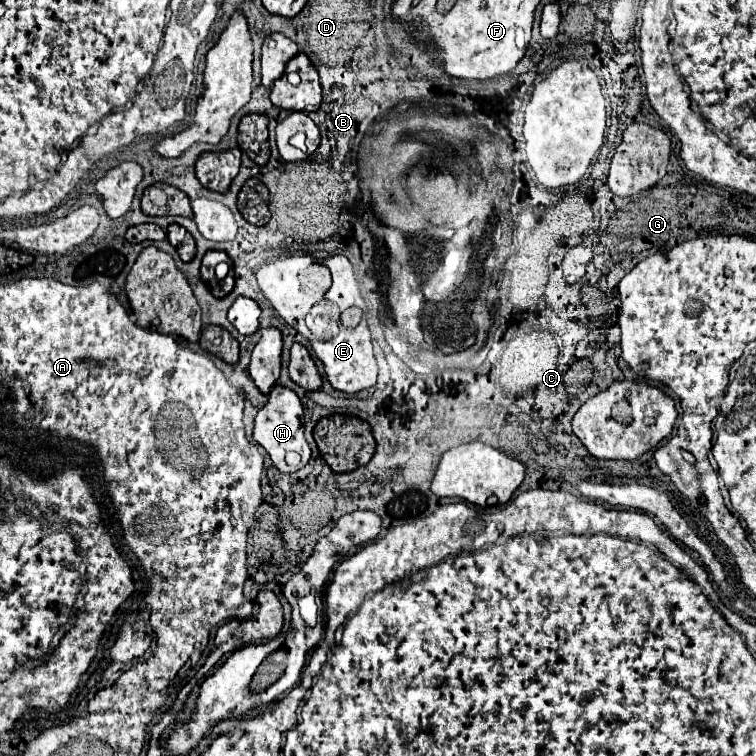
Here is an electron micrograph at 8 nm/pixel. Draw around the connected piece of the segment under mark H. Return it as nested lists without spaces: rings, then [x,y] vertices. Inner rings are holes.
[[[275,385],[267,397],[267,403],[259,409],[257,417],[255,417],[255,429],[253,429],[253,439],[269,453],[273,465],[281,471],[281,473],[295,473],[301,467],[307,465],[309,457],[311,457],[311,447],[305,439],[305,427],[303,427],[303,405],[297,397],[295,391],[283,387],[283,385]]]

